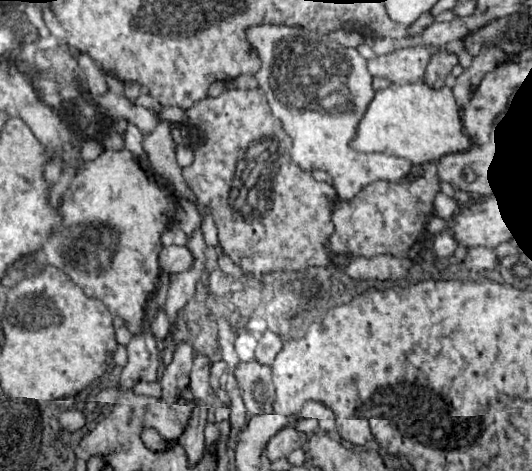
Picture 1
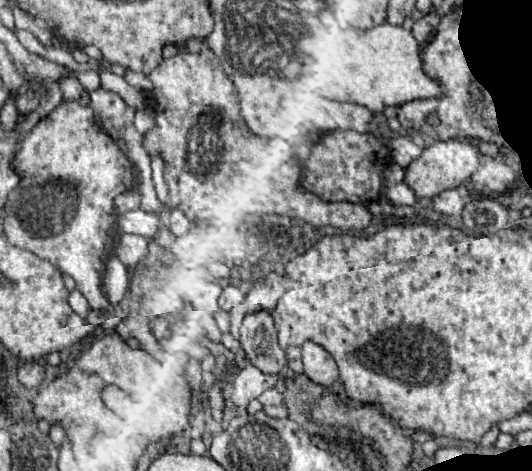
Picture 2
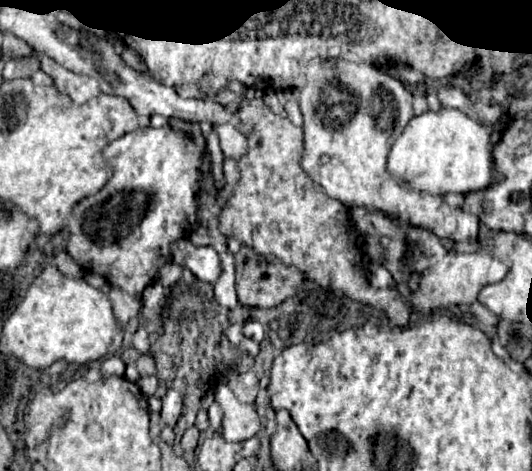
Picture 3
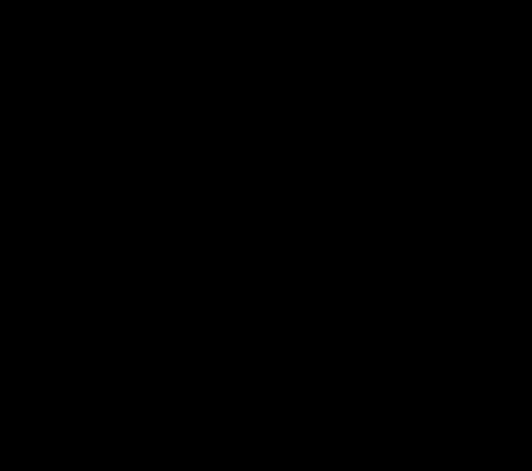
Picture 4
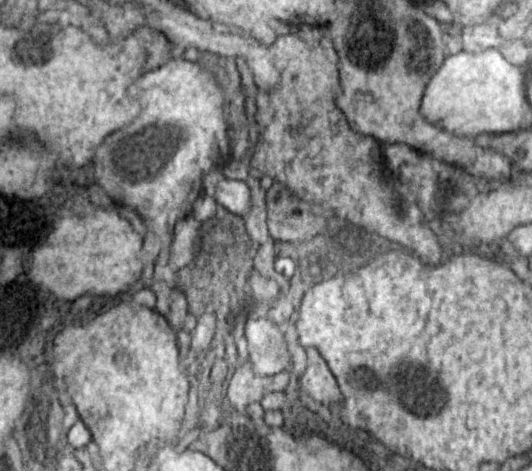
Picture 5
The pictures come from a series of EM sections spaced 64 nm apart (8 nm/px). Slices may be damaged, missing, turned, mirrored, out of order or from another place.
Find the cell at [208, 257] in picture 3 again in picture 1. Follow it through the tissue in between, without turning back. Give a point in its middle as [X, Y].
[174, 260]

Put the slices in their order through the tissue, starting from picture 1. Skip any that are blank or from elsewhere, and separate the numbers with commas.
1, 2, 5, 3

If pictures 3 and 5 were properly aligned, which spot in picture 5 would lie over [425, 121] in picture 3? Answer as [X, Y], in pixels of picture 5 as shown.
[460, 60]

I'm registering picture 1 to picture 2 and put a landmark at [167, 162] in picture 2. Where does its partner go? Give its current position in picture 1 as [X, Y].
[215, 201]

